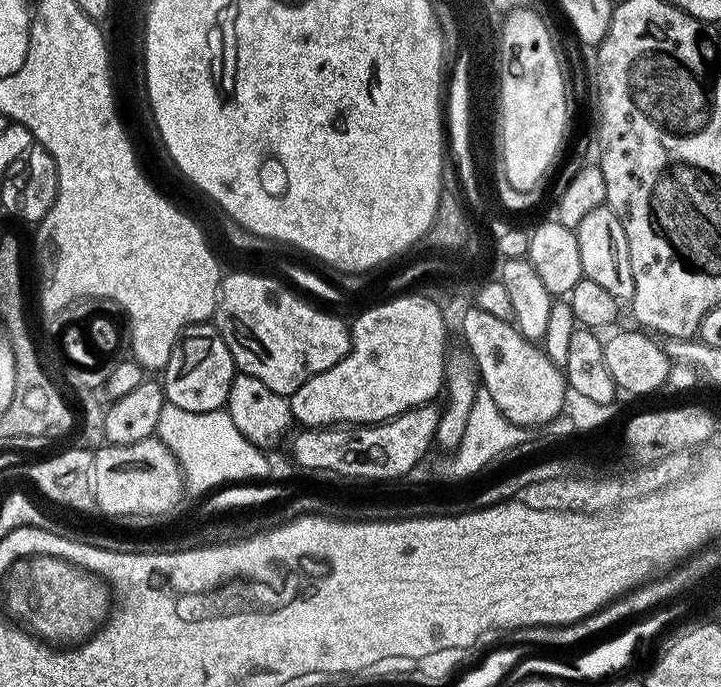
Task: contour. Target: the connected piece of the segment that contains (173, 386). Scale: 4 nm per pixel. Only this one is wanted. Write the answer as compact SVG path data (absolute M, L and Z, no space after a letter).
M215 323L192 324L180 336L170 354L170 362L162 369L164 399L181 410L219 412L227 405L230 386L238 375L230 346L216 329Z

